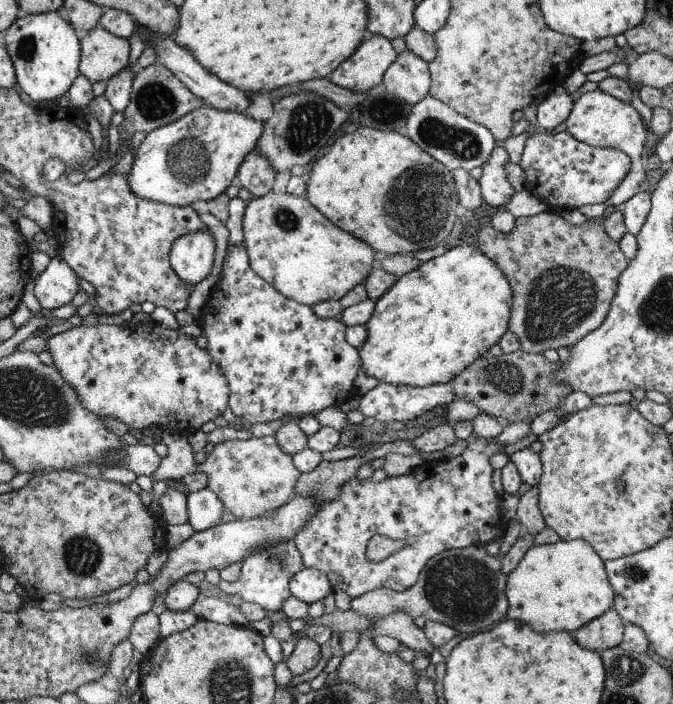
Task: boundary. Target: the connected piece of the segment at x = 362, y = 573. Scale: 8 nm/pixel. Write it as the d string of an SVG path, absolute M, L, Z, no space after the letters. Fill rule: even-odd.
M474 432L466 442L464 452L448 462L425 462L414 468L410 474L386 477L382 481L354 477L341 486L337 499L320 503L314 516L296 534L295 542L305 566L289 582L292 596L309 605L324 600L332 592L326 577L330 572L342 576L340 588L352 599L381 588L403 591L415 585L426 561L434 555L470 545L486 546L498 537L503 538L507 532L505 526L508 520L503 517L500 509L502 496L496 492L492 482L494 468L491 456L505 453L508 444L496 443ZM374 534L406 539L408 546L382 562L370 562L366 557L366 546Z

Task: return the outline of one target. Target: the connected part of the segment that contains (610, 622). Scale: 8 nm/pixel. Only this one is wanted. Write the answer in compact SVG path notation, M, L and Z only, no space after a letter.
M610 608L602 616L581 626L575 641L591 651L617 647L623 641L625 625L617 610Z

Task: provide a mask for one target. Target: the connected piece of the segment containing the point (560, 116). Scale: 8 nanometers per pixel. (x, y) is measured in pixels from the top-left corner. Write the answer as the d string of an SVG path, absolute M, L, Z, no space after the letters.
M562 85L545 94L537 106L537 126L544 130L561 128L573 107L572 97Z

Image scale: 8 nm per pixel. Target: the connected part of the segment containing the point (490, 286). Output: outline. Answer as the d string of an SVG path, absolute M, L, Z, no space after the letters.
M451 244L448 246L448 250L439 257L433 258L428 262L425 262L414 270L402 275L397 281L390 287L388 292L385 292L377 301L375 301L375 309L372 316L368 319L368 322L364 325L367 330L367 337L365 343L360 345L356 350L361 358L361 368L372 378L377 378L378 382L386 383L389 385L408 385L411 387L427 387L438 383L447 383L452 381L453 378L461 373L465 368L468 368L477 358L487 355L491 346L494 346L499 342L501 336L507 331L508 323L510 320L511 306L513 303L513 292L505 277L505 274L501 271L498 263L490 260L476 244Z

